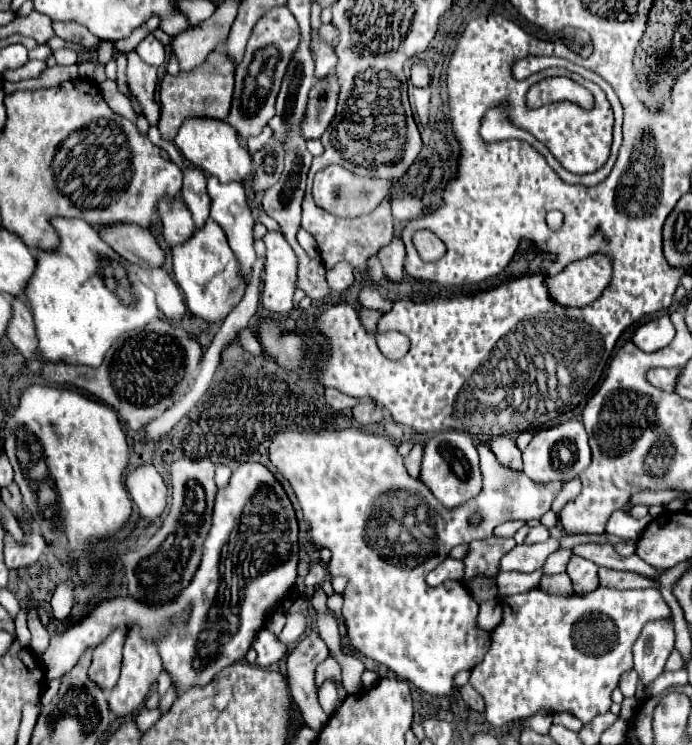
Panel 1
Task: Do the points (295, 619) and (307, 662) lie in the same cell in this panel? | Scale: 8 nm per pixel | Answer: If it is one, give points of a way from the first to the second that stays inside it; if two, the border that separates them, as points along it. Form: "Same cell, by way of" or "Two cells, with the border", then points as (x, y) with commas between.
Two cells, with the border (289, 649), (294, 648), (294, 646), (296, 646), (296, 644), (302, 639), (302, 636), (304, 636), (304, 634), (306, 634), (306, 632), (310, 628)

